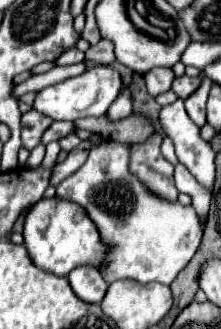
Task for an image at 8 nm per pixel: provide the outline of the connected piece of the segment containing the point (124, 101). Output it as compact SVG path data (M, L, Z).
M123 85L123 91L121 91L119 99L107 111L107 119L109 121L121 121L121 119L129 117L131 113L133 113L133 93L127 85Z

